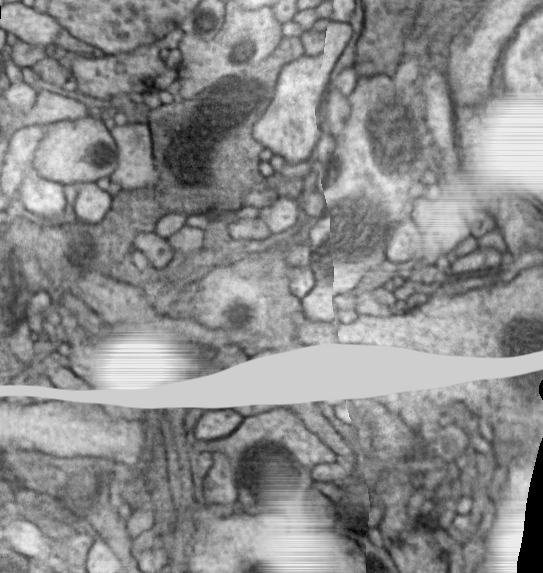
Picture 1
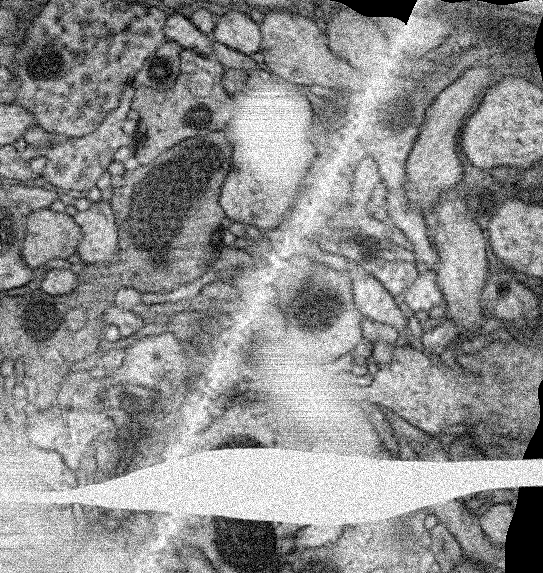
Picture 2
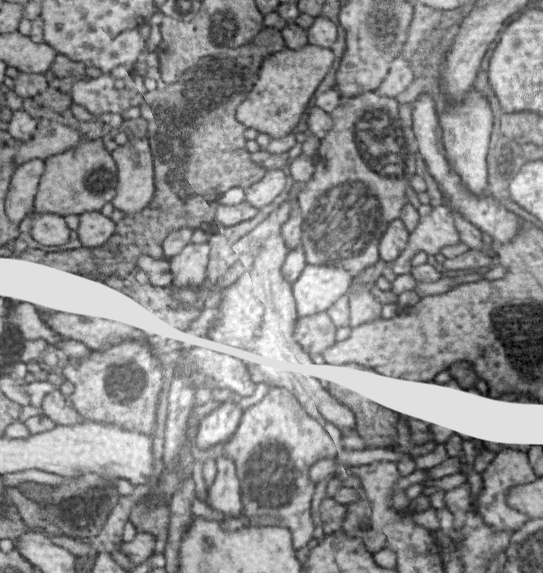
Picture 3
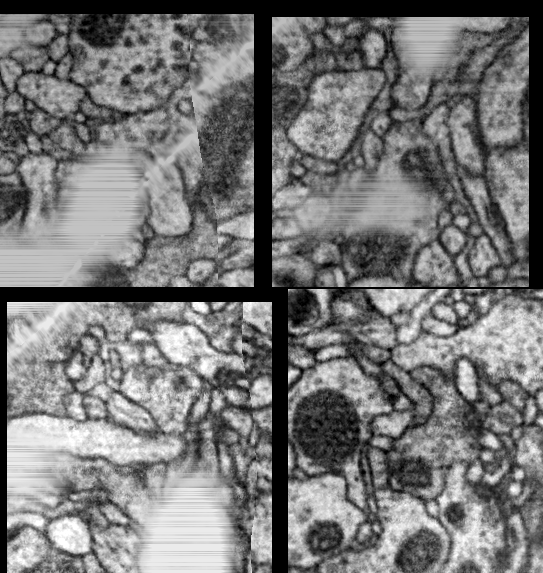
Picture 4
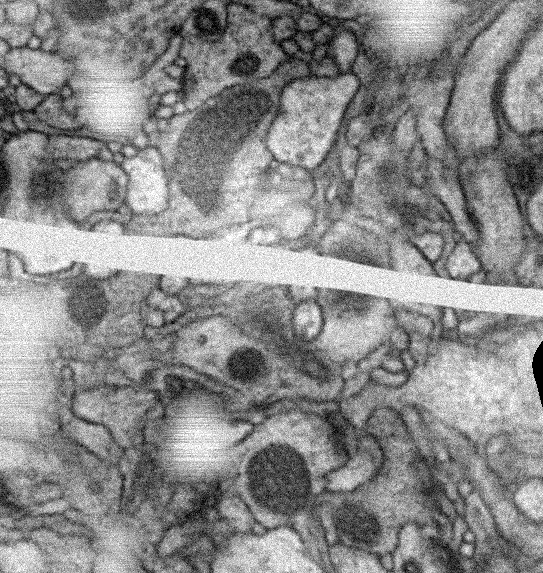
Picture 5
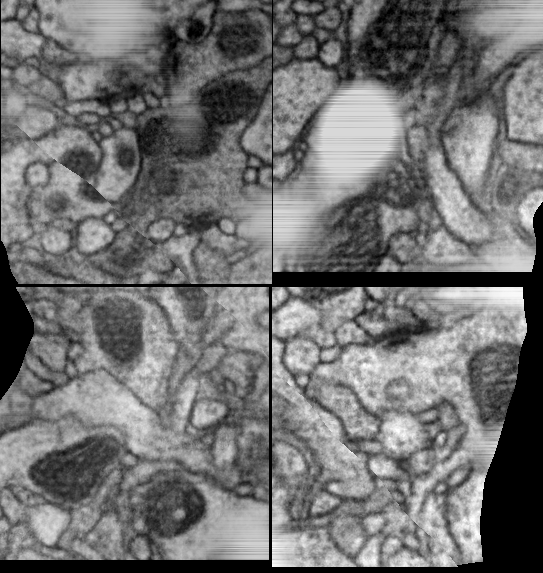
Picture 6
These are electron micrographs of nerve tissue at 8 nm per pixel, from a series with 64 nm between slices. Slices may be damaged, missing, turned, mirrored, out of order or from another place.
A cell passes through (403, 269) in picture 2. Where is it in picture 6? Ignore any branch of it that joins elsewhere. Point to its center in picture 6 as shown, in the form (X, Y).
(403, 248)

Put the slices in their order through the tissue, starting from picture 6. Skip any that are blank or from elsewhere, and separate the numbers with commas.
6, 3, 1, 4, 5, 2

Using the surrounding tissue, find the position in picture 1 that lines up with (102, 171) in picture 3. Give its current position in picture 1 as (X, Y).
(100, 145)

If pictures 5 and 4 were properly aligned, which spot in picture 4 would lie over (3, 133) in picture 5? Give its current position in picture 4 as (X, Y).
(16, 155)

